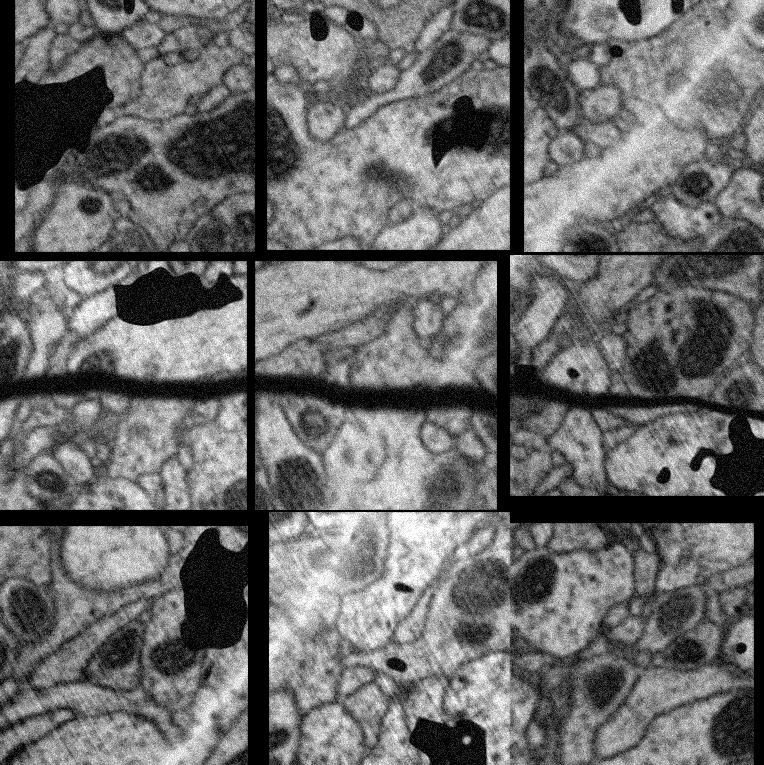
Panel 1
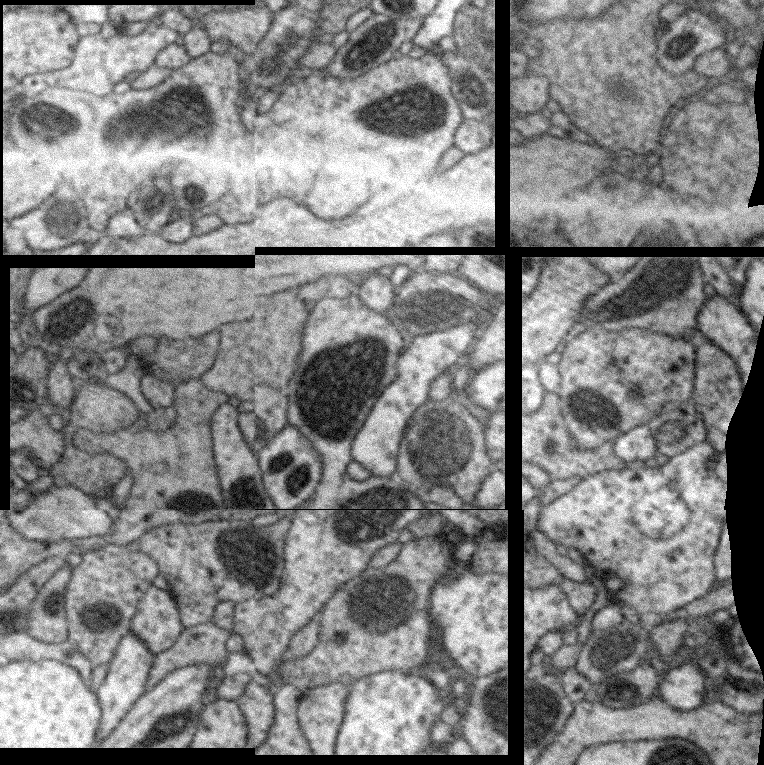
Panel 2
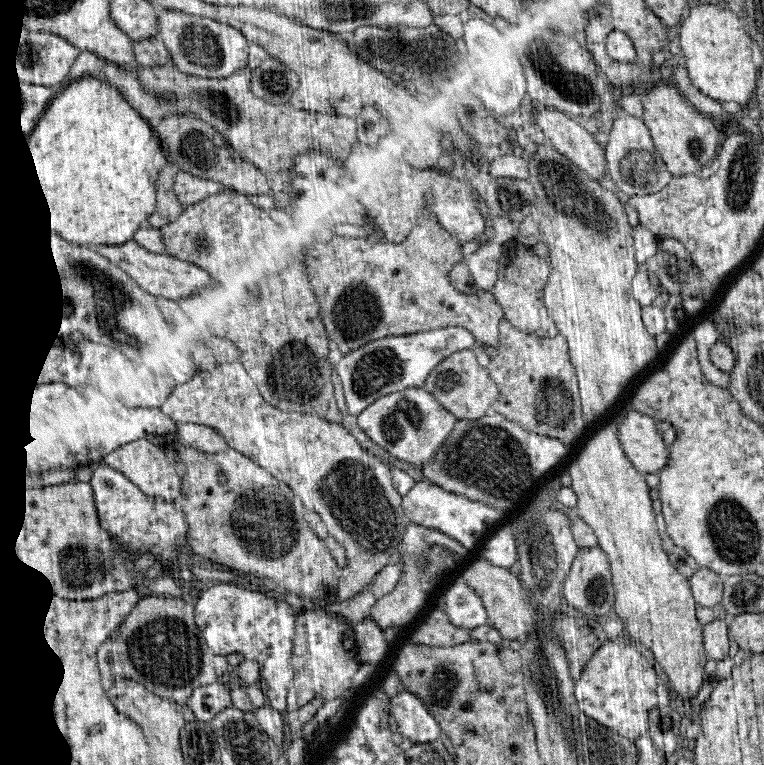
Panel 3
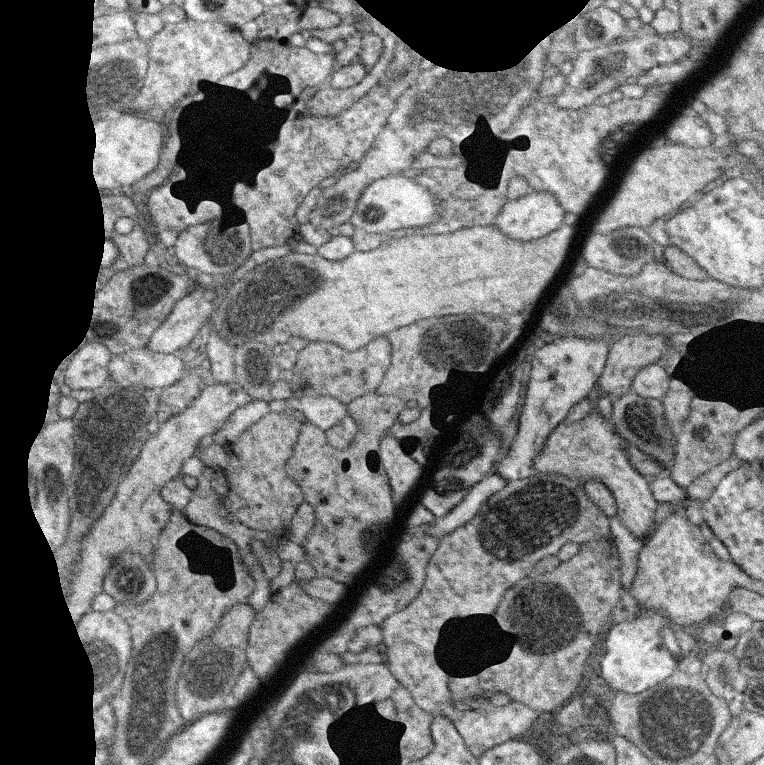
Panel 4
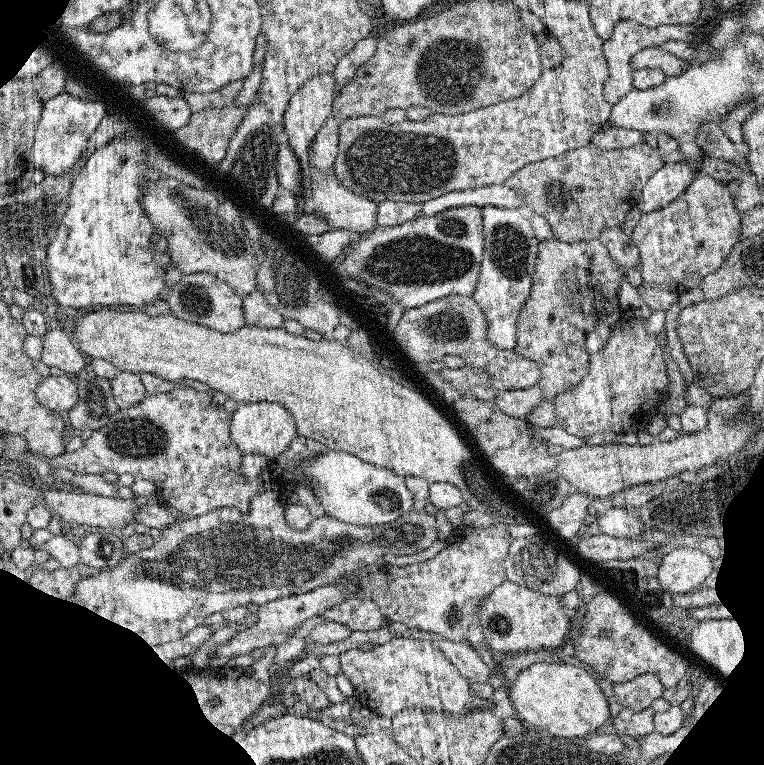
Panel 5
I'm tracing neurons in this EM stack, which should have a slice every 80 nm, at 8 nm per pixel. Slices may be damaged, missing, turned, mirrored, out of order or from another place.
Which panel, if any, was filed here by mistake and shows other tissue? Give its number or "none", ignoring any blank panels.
none

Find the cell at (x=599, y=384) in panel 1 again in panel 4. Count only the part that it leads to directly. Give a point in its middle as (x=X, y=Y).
(x=651, y=382)

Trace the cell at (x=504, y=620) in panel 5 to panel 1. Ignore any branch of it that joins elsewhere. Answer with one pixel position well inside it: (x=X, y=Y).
(x=82, y=217)

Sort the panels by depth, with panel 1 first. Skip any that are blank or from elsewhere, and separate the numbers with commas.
1, 2, 3, 4, 5

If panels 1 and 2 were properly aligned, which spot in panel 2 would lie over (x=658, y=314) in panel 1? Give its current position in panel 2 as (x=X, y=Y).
(x=600, y=347)

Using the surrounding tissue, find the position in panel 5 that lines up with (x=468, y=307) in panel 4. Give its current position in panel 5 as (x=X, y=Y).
(x=374, y=371)

